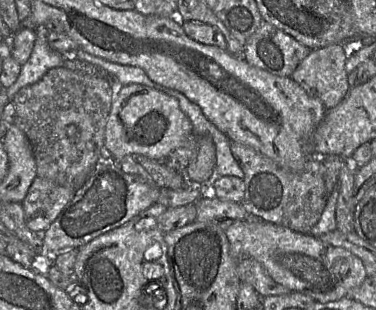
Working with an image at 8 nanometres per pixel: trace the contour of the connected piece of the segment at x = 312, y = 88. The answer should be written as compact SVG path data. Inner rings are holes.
M343 44L311 49L290 78L310 96L318 98L326 110L332 109L351 89L345 68L348 56Z

